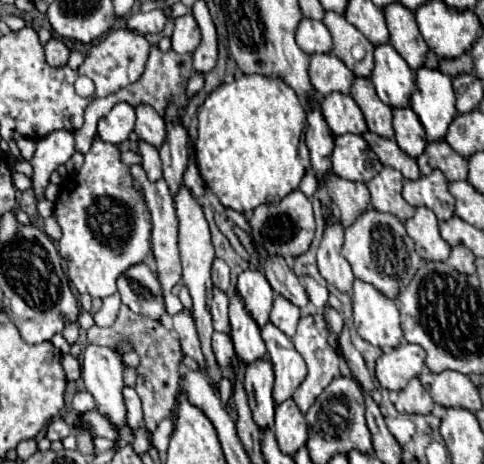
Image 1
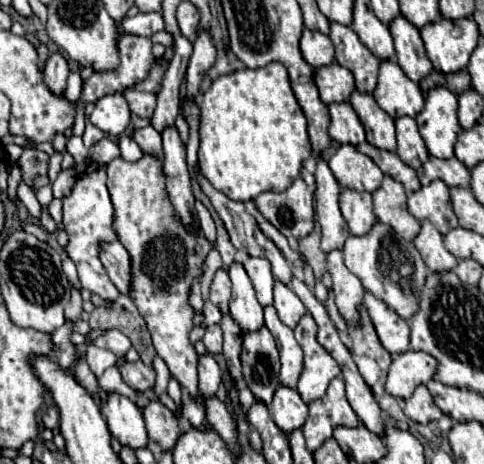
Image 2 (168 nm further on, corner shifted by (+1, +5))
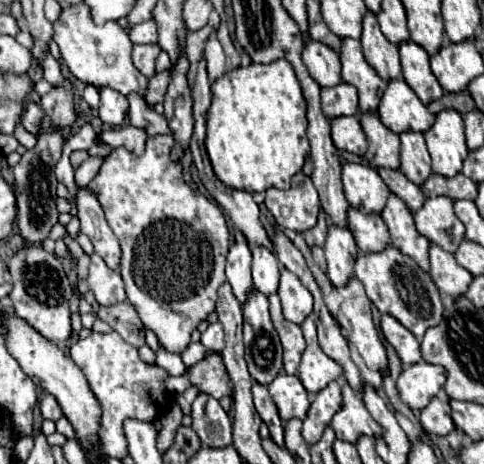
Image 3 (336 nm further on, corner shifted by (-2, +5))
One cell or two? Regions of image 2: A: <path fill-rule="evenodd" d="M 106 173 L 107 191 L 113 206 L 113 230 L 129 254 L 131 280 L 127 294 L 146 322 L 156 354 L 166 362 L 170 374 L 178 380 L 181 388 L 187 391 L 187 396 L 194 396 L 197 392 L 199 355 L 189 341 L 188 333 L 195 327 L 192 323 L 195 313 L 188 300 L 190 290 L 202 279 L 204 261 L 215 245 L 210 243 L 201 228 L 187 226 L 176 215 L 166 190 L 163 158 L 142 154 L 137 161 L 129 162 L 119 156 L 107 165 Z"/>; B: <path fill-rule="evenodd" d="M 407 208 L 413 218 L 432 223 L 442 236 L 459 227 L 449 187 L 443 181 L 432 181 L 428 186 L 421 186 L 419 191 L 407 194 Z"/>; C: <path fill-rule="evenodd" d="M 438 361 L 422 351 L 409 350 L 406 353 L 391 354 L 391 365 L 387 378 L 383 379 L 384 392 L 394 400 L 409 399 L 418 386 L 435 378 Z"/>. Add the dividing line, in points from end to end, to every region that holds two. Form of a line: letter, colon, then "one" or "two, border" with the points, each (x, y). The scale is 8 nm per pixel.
A: one
B: one
C: one

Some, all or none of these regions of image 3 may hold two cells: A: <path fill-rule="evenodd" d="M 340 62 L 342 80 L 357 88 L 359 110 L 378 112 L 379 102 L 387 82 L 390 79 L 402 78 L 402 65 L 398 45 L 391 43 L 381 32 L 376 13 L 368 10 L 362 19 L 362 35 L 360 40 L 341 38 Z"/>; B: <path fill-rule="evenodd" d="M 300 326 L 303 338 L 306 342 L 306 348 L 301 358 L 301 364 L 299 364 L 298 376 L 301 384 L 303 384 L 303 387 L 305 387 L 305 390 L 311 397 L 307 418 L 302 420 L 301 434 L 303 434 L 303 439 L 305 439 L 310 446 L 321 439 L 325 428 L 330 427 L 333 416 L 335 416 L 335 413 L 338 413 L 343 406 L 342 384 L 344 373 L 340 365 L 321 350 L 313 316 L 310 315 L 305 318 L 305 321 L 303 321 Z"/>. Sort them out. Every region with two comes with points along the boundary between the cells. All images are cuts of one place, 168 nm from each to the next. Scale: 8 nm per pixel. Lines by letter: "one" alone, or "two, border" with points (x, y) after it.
A: two, border (360, 40), (360, 47), (366, 62), (386, 82)
B: two, border (342, 379), (331, 380), (311, 397)

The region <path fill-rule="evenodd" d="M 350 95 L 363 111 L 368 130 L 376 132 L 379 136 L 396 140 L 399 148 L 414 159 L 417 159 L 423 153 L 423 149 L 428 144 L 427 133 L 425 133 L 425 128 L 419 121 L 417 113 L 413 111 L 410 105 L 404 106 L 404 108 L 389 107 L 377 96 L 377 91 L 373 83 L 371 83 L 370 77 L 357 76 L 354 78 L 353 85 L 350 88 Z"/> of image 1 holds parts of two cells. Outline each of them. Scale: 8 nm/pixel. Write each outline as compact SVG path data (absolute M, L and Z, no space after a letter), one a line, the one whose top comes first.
M357 76L350 88L350 95L363 111L367 129L379 136L394 139L392 108L381 101L370 77Z
M410 105L404 108L392 108L392 126L395 132L394 140L399 148L417 159L428 144L427 133L417 113Z

